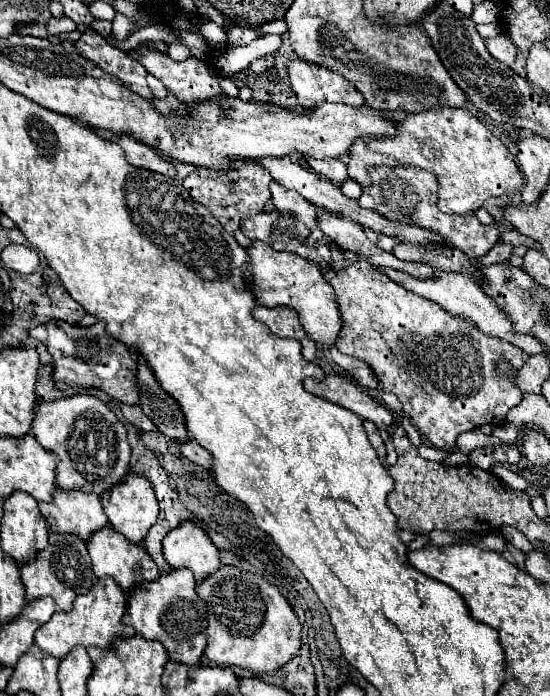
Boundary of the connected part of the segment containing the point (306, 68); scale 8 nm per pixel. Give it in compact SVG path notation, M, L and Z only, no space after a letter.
M293 58L287 68L291 88L299 98L299 106L305 110L313 110L323 102L343 102L347 106L365 104L363 96L353 88L353 84L327 68L319 68L299 58Z

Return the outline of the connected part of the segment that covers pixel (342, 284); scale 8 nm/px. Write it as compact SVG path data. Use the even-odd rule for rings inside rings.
M365 260L343 268L329 280L329 284L337 294L337 304L343 316L343 332L337 342L339 352L363 360L371 368L379 380L379 388L399 398L403 412L417 424L429 446L451 450L457 434L479 428L481 424L501 424L505 422L507 412L521 402L523 396L513 384L513 378L499 374L499 362L503 360L511 370L519 370L525 364L529 356L521 352L521 348L507 340L485 336L473 322L453 316L437 306L437 302L401 288L401 284L365 264Z

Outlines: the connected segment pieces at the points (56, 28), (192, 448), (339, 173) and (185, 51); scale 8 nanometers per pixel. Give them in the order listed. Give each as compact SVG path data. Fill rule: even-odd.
M51 18L51 22L49 22L51 34L67 34L67 32L73 32L75 28L77 28L77 24L71 18L61 18L61 20Z
M187 440L187 442L183 442L181 446L179 446L179 450L181 450L181 454L185 456L185 458L189 458L191 462L197 462L197 464L201 464L203 468L211 468L211 456L209 456L209 452L205 452L195 440Z
M307 158L307 164L315 174L329 178L333 184L341 184L343 180L349 178L347 176L347 166L339 158L325 158L325 160Z
M175 40L173 44L169 44L169 50L167 50L167 54L169 54L169 58L171 58L171 60L177 60L177 62L191 58L191 52L189 52L189 48L187 48L187 46L185 46L181 40Z

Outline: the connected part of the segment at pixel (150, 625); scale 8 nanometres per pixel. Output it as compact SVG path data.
M185 568L171 570L169 574L159 576L149 584L139 584L137 588L133 588L133 592L129 594L123 622L131 624L145 640L163 642L173 662L195 666L203 656L207 644L207 608L195 592L193 572Z

